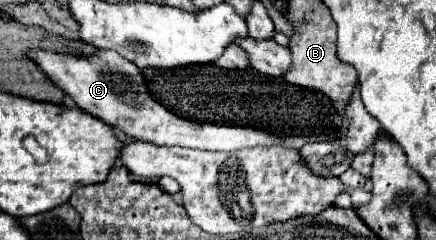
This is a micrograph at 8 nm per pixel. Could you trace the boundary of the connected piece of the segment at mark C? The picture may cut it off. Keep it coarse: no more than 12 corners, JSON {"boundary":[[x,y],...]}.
{"boundary":[[29,51],[83,111],[131,139],[209,151],[275,133],[199,123],[149,97],[115,51]]}

